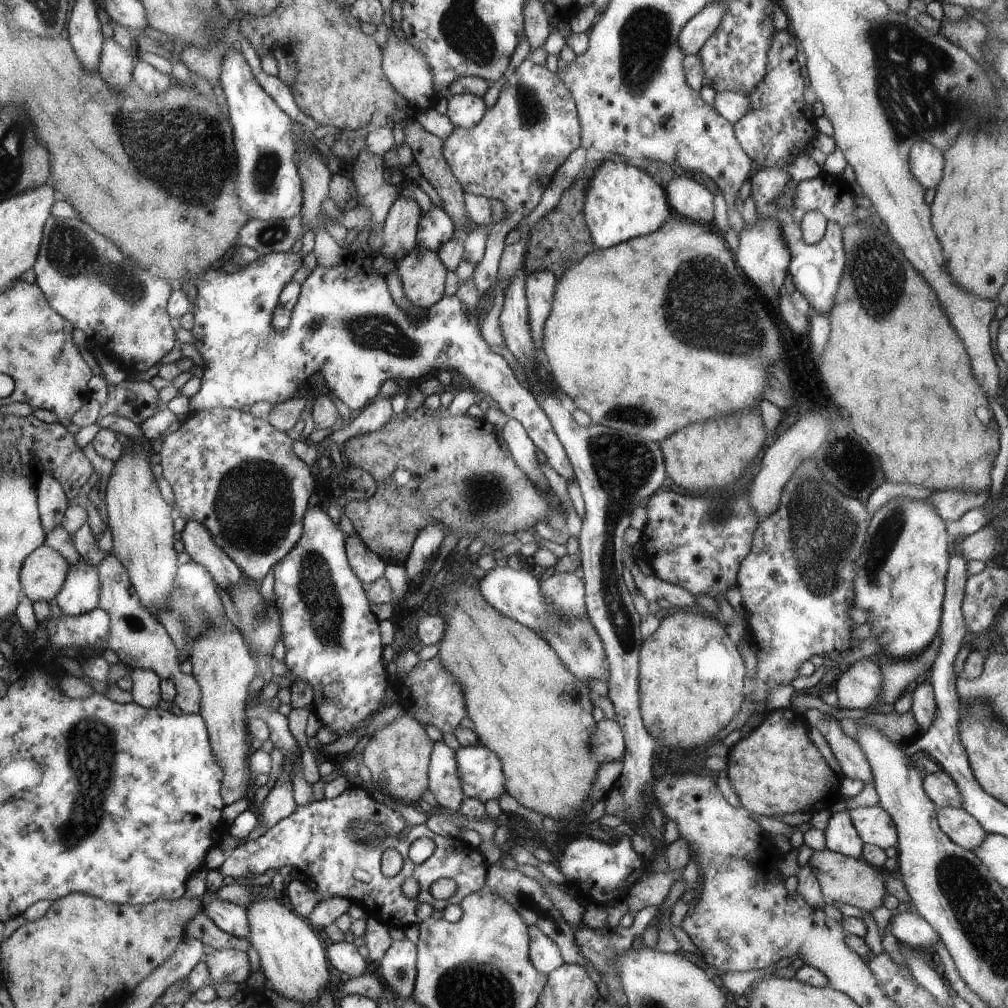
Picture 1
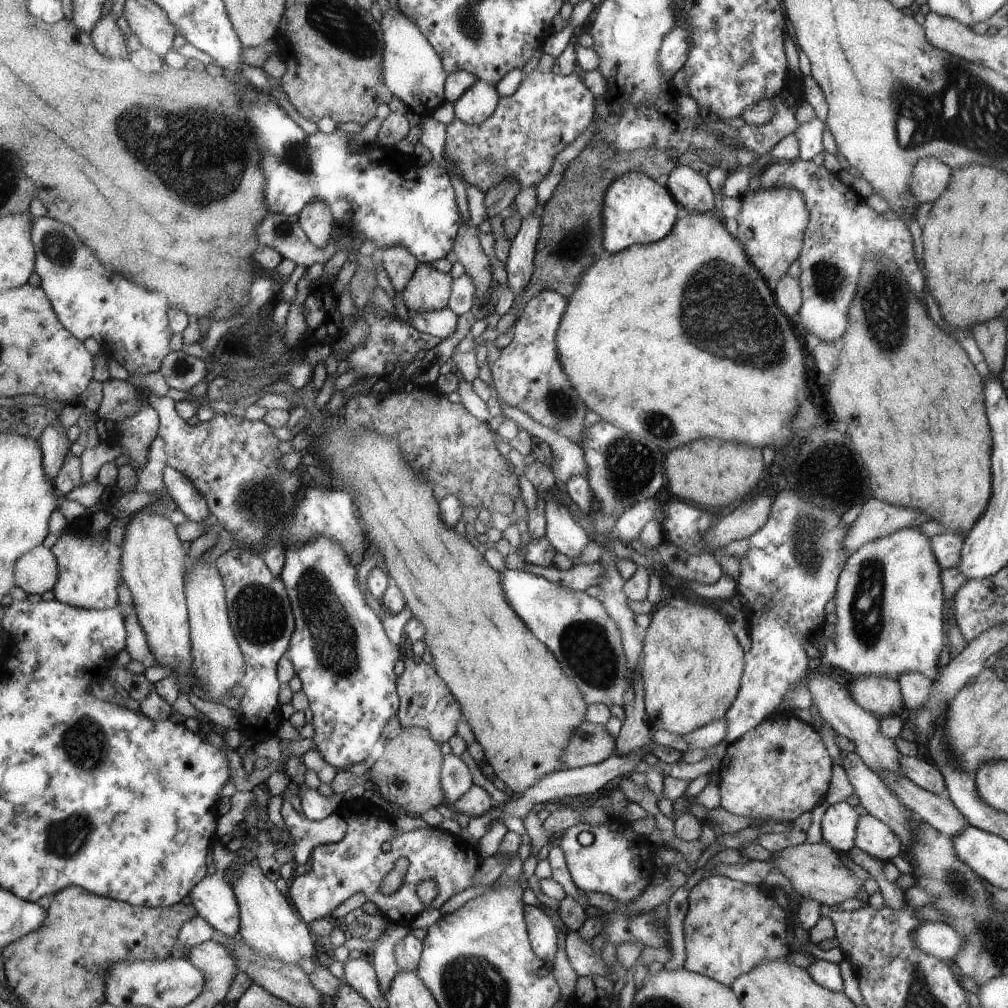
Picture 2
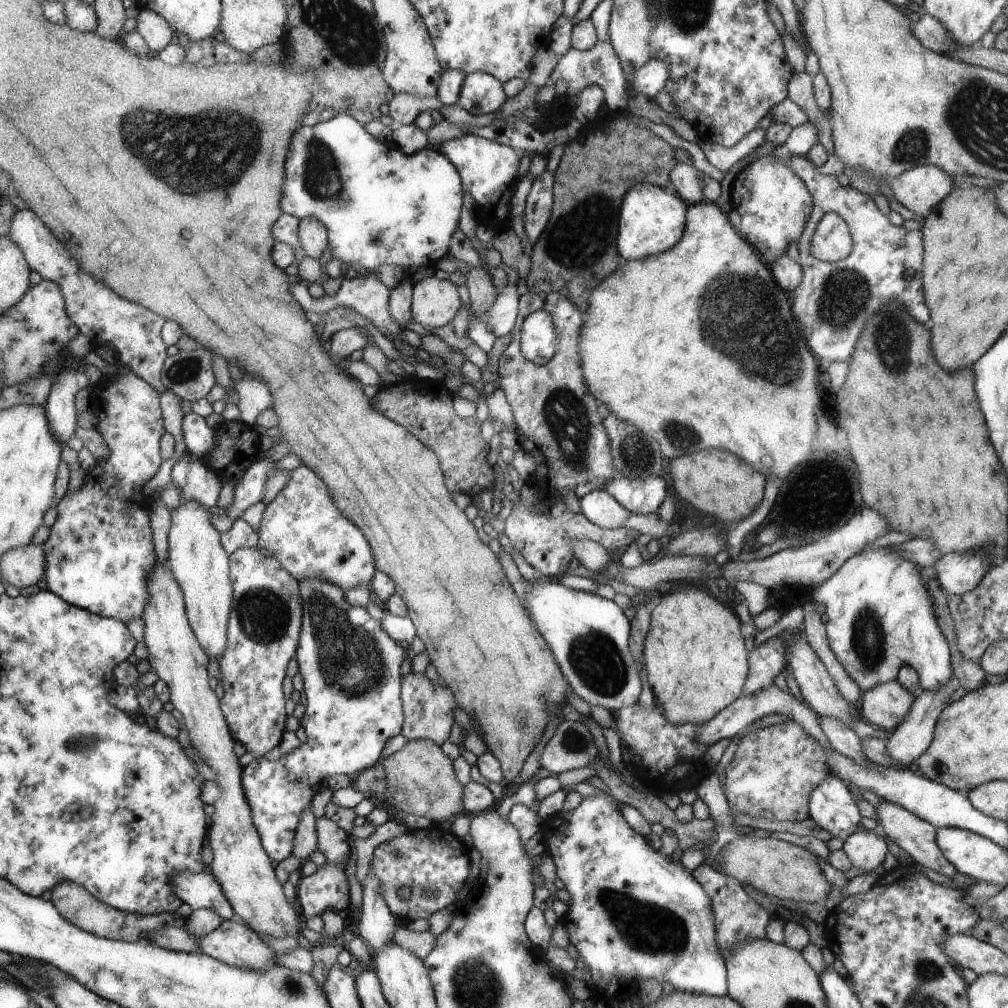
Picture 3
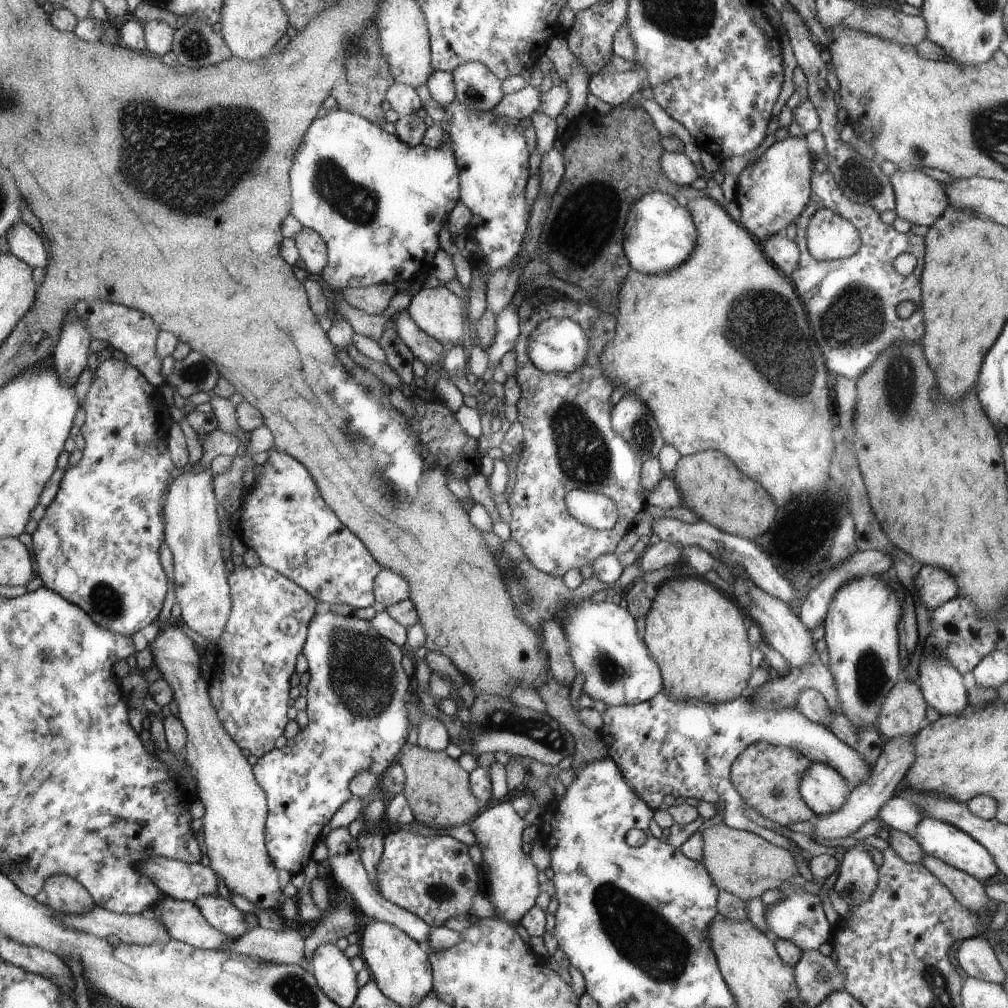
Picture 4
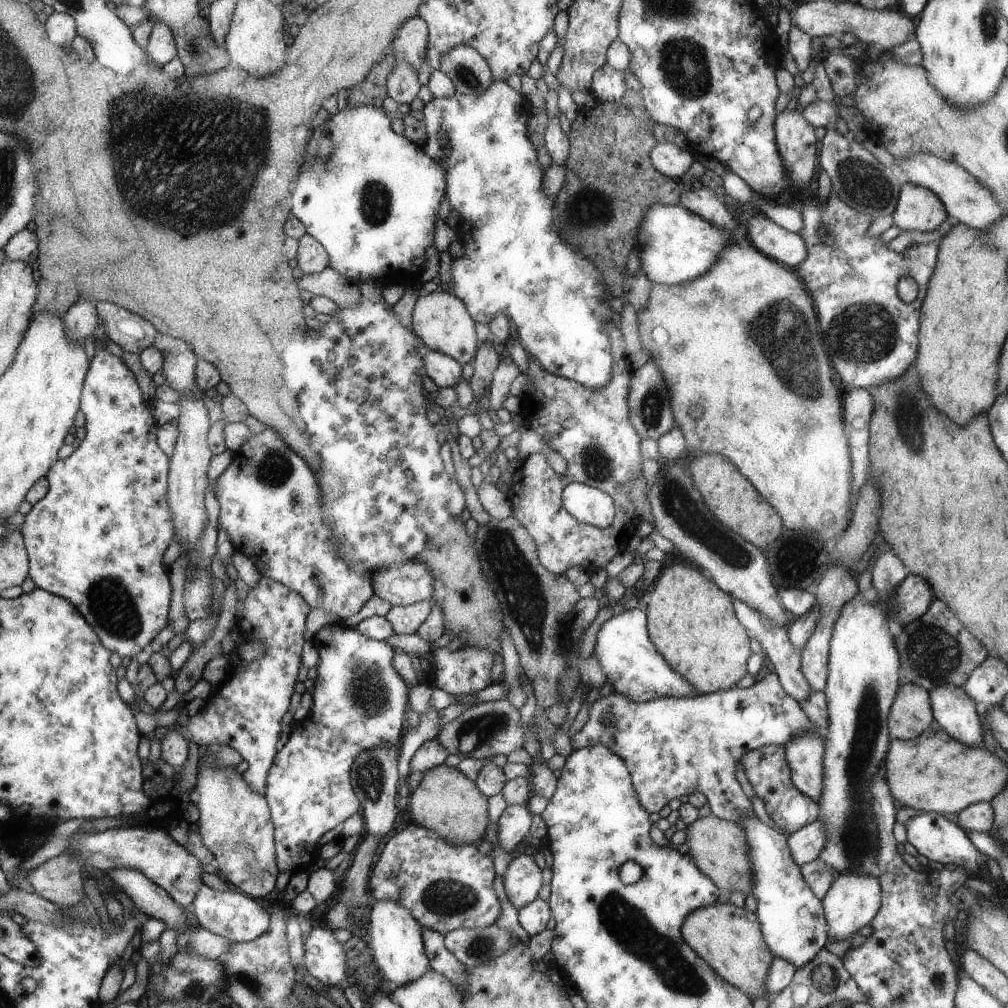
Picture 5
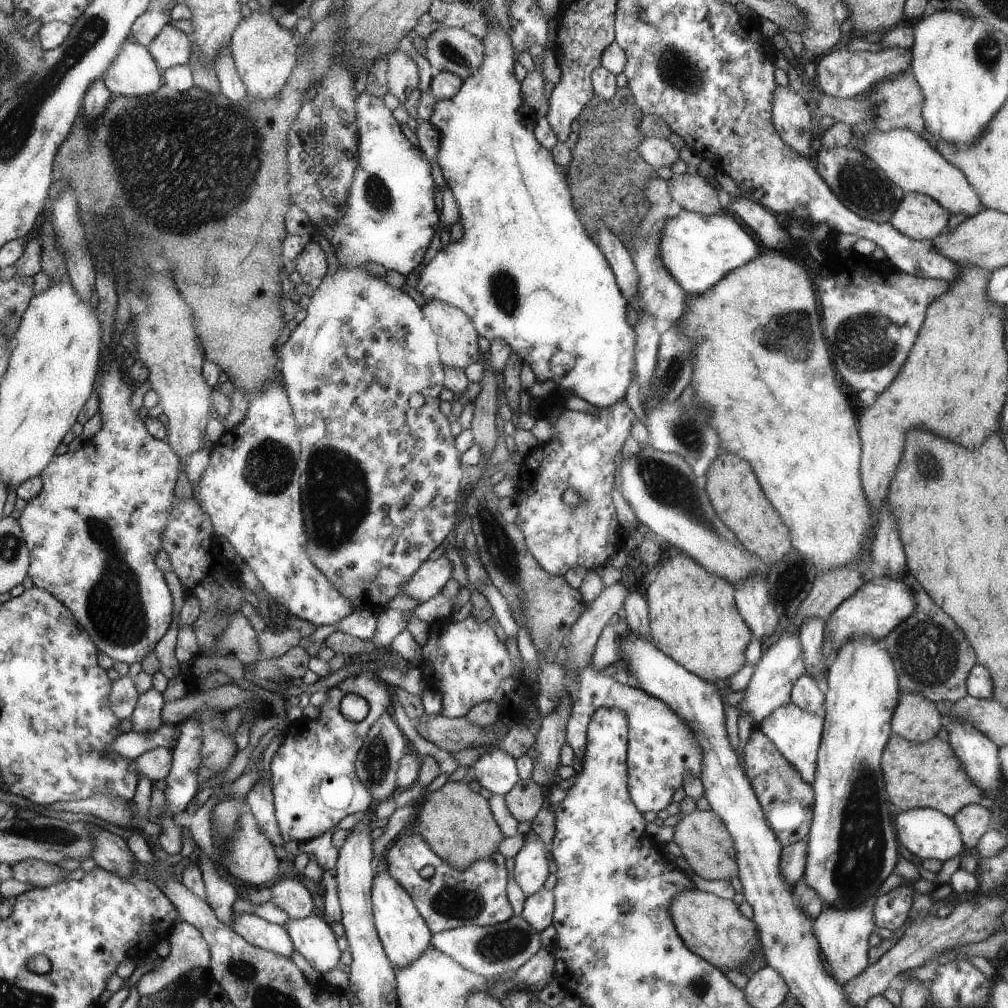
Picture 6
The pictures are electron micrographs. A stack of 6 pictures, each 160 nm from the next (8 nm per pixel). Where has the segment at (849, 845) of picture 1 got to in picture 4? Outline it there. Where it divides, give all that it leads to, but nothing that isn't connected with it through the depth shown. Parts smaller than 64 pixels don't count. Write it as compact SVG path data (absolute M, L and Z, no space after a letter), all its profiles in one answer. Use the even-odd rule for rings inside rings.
M812 763L804 774L799 790L816 816L839 811L849 799L850 788L845 778L826 763Z

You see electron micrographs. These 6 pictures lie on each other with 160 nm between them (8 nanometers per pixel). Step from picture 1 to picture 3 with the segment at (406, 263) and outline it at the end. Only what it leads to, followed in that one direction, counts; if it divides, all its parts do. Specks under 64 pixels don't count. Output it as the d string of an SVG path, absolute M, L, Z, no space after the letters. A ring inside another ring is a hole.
M432 275L413 284L412 318L425 329L448 324L456 316L460 304L458 287L450 279L439 280Z

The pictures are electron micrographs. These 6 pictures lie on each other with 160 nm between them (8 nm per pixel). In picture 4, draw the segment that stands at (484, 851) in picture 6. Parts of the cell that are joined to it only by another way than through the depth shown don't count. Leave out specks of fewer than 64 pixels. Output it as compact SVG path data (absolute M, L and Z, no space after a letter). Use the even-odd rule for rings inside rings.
M420 745L405 749L399 762L405 770L405 785L402 794L408 801L417 823L434 829L460 826L474 820L482 811L479 799L471 790L470 773L465 771L456 758L446 751L433 751Z

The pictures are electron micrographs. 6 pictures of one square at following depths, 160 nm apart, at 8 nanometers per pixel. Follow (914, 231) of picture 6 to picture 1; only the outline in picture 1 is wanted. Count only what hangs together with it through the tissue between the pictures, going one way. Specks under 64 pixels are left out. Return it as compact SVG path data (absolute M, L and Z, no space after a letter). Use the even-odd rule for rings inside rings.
M918 141L909 152L909 166L916 180L926 189L935 189L941 181L944 157L930 141Z

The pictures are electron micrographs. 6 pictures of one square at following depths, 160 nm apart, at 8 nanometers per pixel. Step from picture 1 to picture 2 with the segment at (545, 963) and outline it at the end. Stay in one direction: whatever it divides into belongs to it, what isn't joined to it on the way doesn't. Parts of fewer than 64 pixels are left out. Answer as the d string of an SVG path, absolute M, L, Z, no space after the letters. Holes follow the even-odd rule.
M527 906L528 930L531 933L532 950L550 966L558 952L558 934L552 920L542 911L541 907Z

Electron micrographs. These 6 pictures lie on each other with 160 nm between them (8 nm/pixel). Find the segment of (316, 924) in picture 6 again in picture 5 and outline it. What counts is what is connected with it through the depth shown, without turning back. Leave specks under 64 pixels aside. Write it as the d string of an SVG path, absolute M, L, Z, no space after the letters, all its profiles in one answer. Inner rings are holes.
M314 928L306 940L304 966L322 984L342 990L342 980L346 978L346 952L342 944L326 928Z

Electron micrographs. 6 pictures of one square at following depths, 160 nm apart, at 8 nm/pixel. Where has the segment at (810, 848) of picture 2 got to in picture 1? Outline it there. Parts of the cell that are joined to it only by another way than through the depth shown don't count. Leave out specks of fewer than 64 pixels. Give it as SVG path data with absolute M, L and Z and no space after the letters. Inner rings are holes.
M827 848L814 851L808 863L813 866L826 902L850 904L864 912L873 912L874 908L883 906L884 896L888 893L883 881L886 877L884 869L877 869L862 858L847 857Z

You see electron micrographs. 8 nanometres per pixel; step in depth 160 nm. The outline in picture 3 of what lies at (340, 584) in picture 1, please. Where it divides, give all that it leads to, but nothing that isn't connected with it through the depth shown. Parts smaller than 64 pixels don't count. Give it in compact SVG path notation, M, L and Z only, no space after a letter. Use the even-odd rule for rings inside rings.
M322 577L296 579L302 594L303 624L294 658L304 681L306 696L304 716L299 720L307 734L307 742L290 754L277 754L270 759L254 759L243 767L242 786L247 802L254 812L254 822L262 838L262 845L273 859L283 861L292 854L298 818L304 808L311 807L320 788L326 787L327 778L356 776L372 765L379 764L386 741L402 734L405 722L403 700L400 700L400 664L404 650L395 639L376 622L366 607L353 605L344 597L345 590Z

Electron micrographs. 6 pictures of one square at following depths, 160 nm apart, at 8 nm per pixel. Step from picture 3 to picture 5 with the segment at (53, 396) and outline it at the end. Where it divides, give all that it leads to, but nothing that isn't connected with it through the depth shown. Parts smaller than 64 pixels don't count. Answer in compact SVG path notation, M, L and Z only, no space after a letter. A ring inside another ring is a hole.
M82 299L72 305L63 316L66 326L68 326L68 336L75 339L76 343L84 344L88 336L95 337L99 332L98 313L96 303L91 303Z

